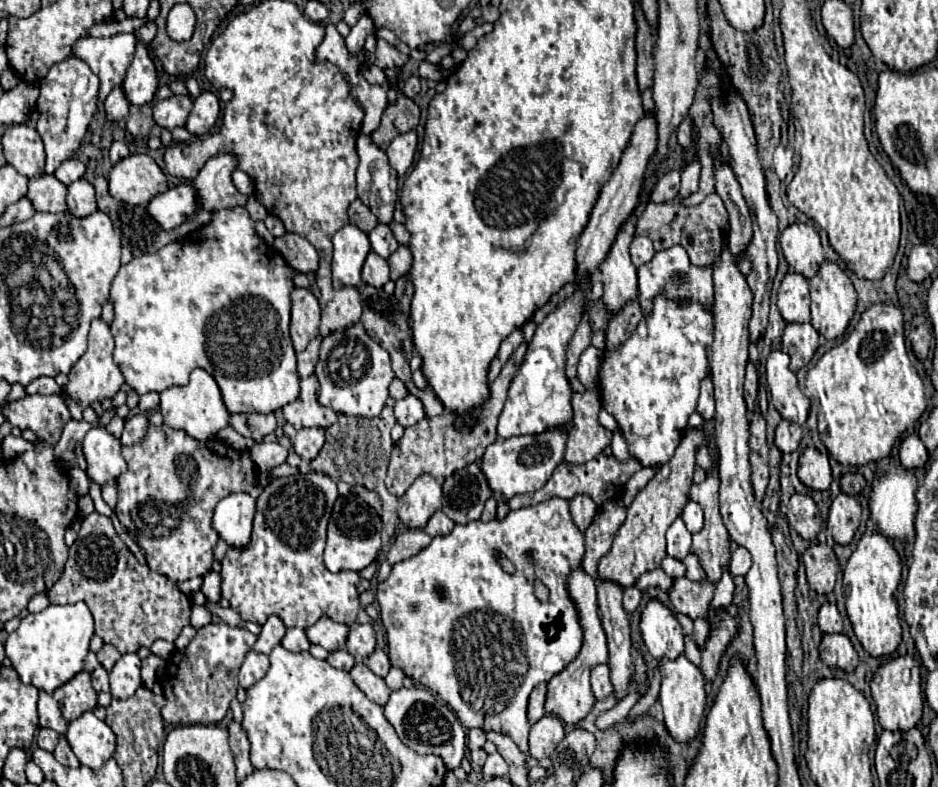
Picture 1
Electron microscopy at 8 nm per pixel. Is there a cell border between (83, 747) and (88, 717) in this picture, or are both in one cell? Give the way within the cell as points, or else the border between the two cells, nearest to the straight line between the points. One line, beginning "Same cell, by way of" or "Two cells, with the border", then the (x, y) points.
Same cell, by way of (85, 732)

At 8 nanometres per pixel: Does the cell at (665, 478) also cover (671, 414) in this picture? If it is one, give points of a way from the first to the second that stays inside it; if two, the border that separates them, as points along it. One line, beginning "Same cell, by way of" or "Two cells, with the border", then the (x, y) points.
Two cells, with the border (660, 465), (666, 465), (667, 462), (671, 461), (675, 450), (678, 449), (688, 429)

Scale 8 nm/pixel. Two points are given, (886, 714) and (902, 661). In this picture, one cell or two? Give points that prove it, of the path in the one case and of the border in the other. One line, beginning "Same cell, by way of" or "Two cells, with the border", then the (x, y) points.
Same cell, by way of (887, 703)

